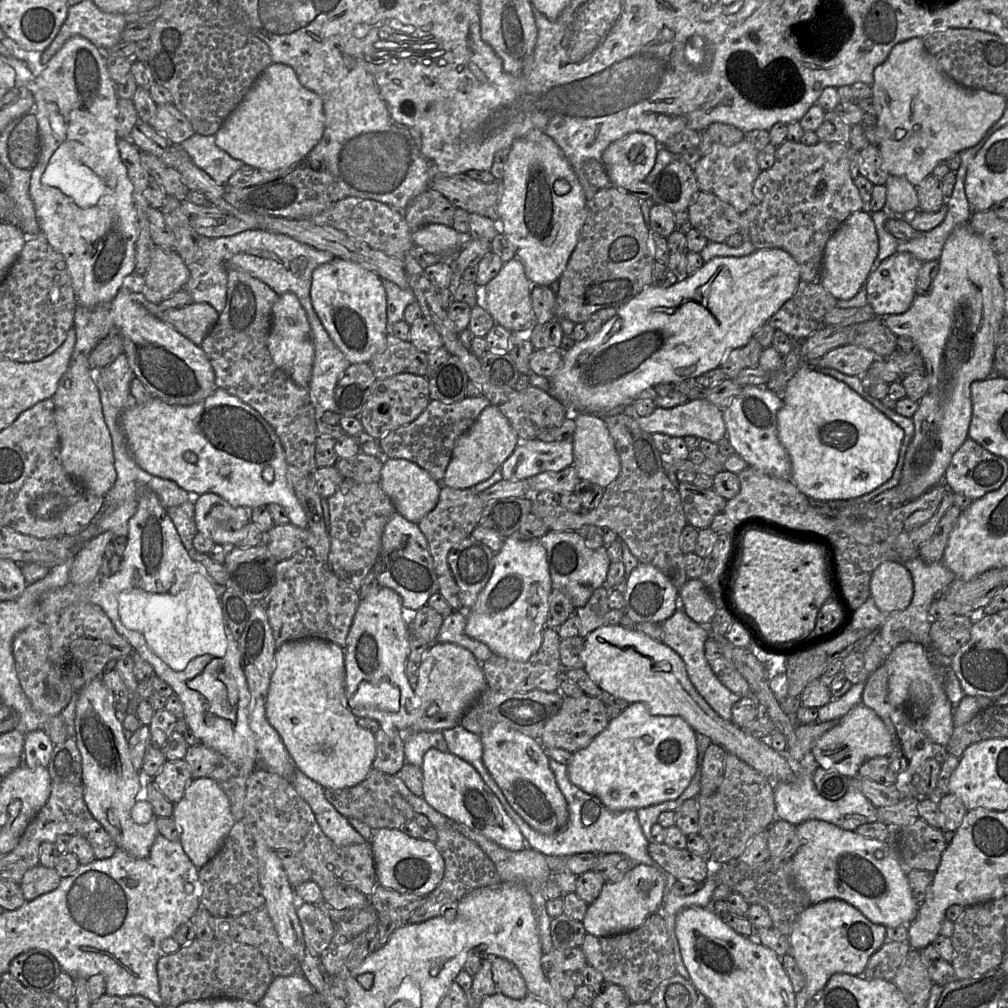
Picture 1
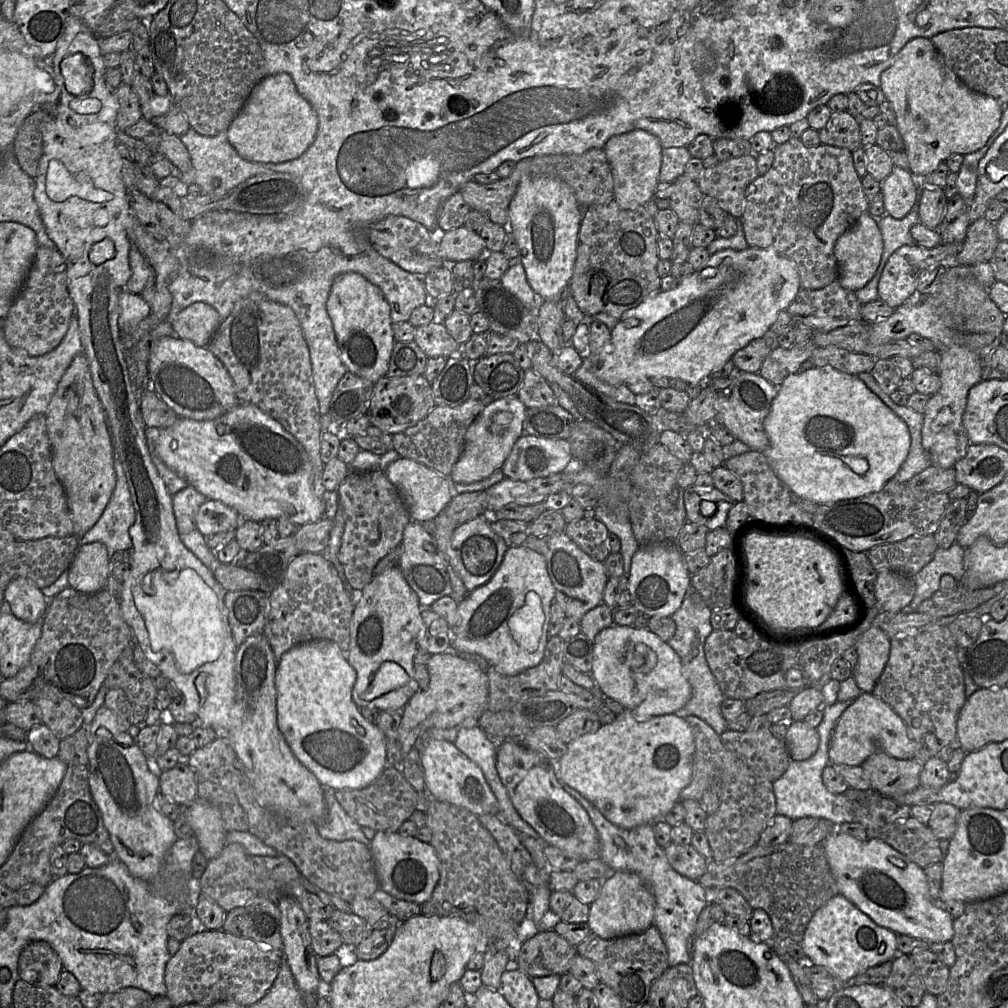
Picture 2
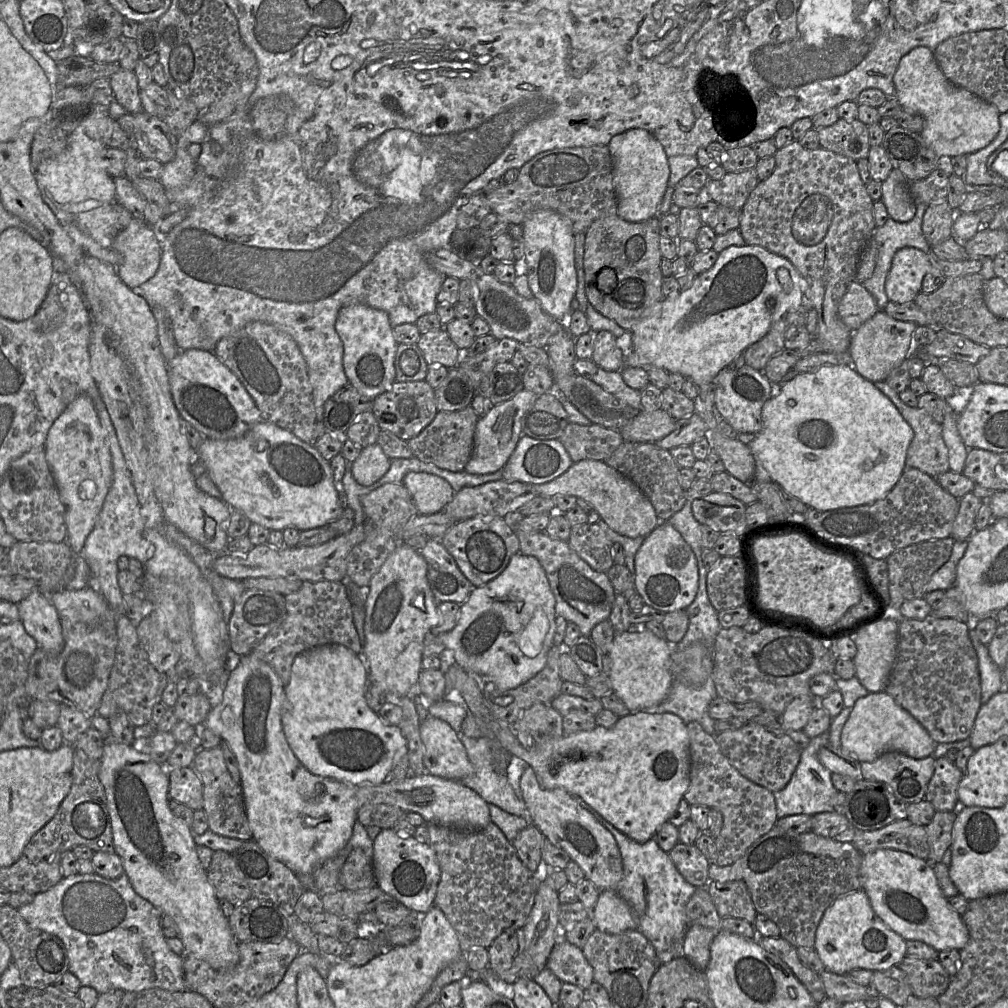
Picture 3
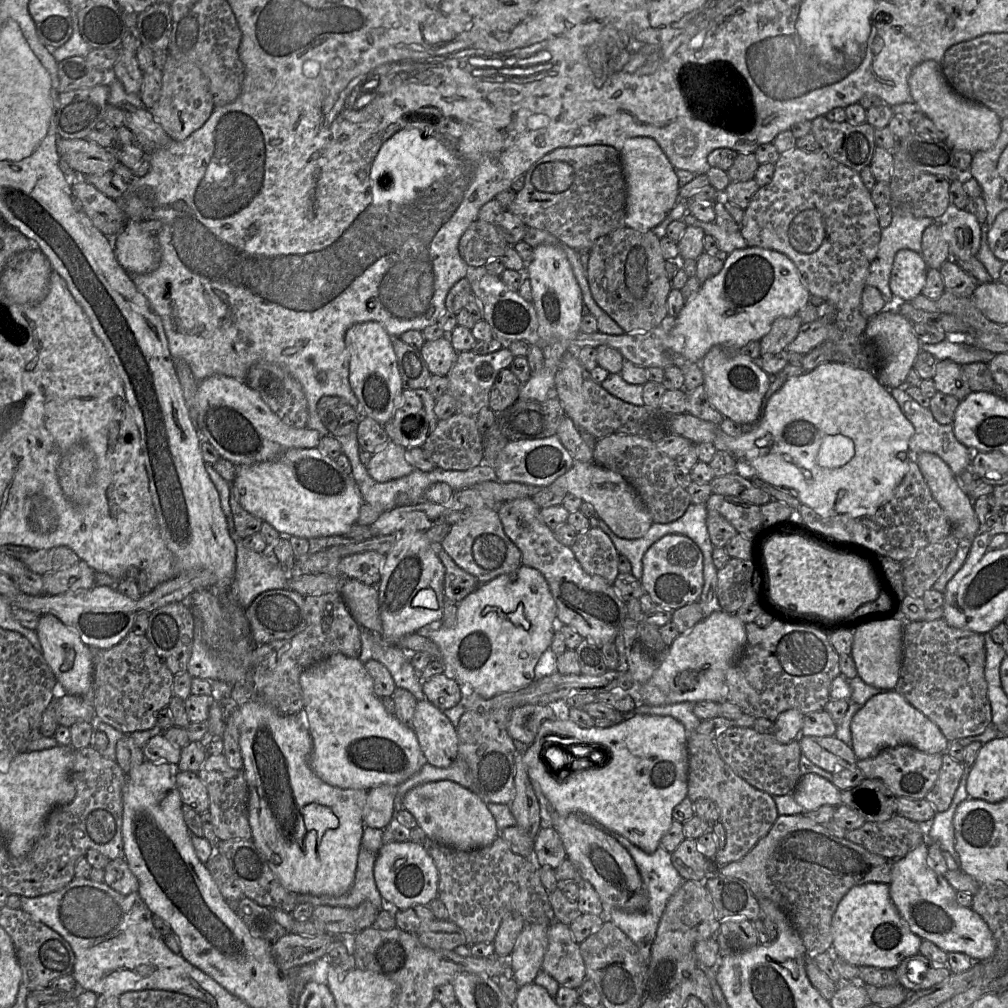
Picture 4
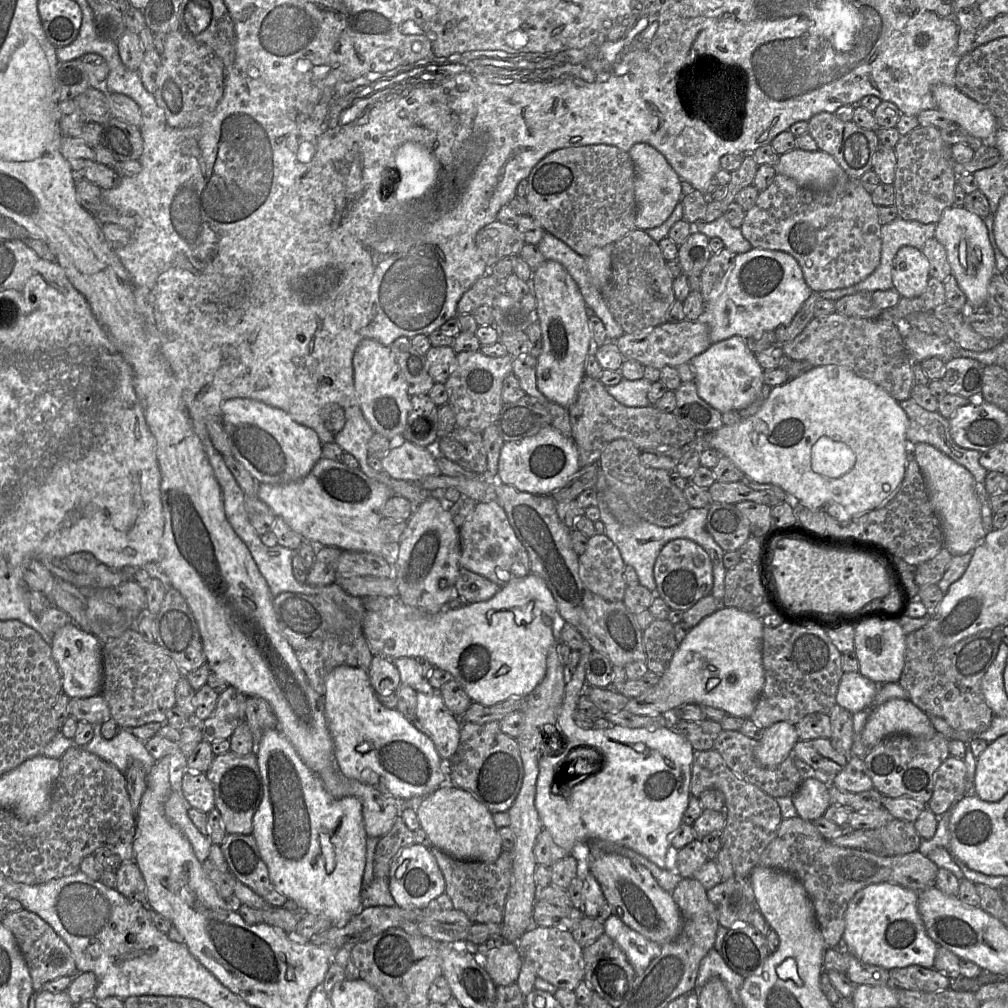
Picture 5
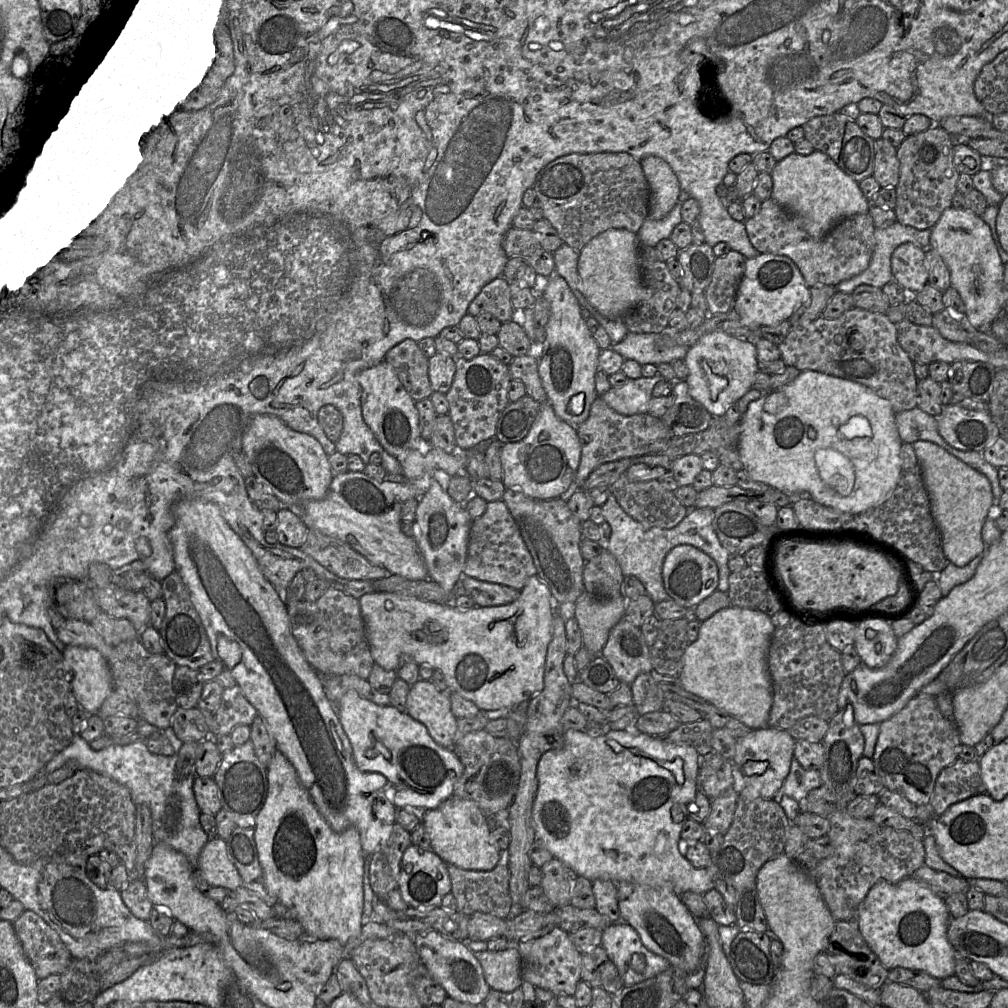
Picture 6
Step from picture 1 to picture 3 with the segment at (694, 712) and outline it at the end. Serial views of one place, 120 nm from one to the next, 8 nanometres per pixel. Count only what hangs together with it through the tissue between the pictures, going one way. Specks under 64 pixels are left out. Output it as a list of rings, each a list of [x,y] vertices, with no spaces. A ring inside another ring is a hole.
[[[649,630],[616,633],[608,653],[614,693],[631,712],[651,708],[667,698],[674,677],[671,672],[673,647],[665,639],[658,638]]]

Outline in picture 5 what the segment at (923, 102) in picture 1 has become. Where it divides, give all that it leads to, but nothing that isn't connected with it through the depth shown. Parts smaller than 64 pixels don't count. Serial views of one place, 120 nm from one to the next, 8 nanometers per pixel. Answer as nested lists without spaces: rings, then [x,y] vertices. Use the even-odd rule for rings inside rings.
[[[937,84],[932,87],[937,109],[970,135],[986,140],[998,129],[997,117],[983,104],[969,98],[955,86]]]

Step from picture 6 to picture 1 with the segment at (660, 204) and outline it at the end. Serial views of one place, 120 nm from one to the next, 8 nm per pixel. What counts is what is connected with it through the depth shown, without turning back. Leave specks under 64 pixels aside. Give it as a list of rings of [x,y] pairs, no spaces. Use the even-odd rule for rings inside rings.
[[[634,132],[613,141],[602,154],[602,163],[613,186],[626,189],[635,182],[644,181],[652,170],[658,151],[658,142],[648,133]]]

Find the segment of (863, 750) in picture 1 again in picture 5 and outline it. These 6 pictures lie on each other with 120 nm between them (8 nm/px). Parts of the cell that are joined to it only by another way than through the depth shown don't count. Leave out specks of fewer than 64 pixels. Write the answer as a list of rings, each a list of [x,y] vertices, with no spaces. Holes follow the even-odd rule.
[[[893,698],[872,711],[862,731],[862,743],[871,749],[893,735],[930,739],[936,733],[927,713],[909,699]]]

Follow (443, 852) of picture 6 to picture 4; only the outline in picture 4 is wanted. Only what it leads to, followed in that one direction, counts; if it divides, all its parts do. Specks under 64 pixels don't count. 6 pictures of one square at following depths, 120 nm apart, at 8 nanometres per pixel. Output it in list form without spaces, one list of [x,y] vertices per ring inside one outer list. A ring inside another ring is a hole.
[[[441,780],[418,785],[403,797],[402,808],[409,811],[430,838],[459,850],[473,850],[490,845],[499,835],[493,815],[487,804],[470,789]]]

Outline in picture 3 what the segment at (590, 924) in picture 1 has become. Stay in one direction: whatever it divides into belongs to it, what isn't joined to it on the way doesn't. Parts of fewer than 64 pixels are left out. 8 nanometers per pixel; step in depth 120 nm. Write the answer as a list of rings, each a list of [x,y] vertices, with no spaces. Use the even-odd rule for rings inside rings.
[[[601,890],[595,907],[591,911],[596,929],[618,934],[627,930],[637,930],[637,917],[631,906],[616,890]]]

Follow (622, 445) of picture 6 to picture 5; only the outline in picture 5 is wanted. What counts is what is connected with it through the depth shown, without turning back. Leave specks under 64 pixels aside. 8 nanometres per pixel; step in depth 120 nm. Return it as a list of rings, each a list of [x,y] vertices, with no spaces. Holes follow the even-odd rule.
[[[586,375],[578,387],[576,401],[567,410],[572,439],[579,452],[580,468],[598,463],[603,450],[616,439],[626,439],[641,452],[650,452],[663,447],[683,447],[700,434],[672,412],[664,412],[654,405],[627,407],[620,404],[606,391],[606,387],[599,380]]]

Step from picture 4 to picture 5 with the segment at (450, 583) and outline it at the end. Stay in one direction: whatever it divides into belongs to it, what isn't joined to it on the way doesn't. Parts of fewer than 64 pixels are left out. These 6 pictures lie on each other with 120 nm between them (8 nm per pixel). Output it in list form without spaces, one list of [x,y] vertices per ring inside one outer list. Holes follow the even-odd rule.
[[[461,566],[455,588],[459,597],[467,603],[475,603],[491,599],[501,587],[486,577]]]

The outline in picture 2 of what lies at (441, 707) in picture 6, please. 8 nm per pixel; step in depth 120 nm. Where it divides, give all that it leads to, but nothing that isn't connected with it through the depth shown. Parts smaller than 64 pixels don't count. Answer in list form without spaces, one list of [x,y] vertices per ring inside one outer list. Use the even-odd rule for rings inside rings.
[[[436,739],[424,741],[421,762],[424,769],[424,792],[432,799],[461,807],[476,816],[496,815],[498,803],[483,772],[454,743]]]

